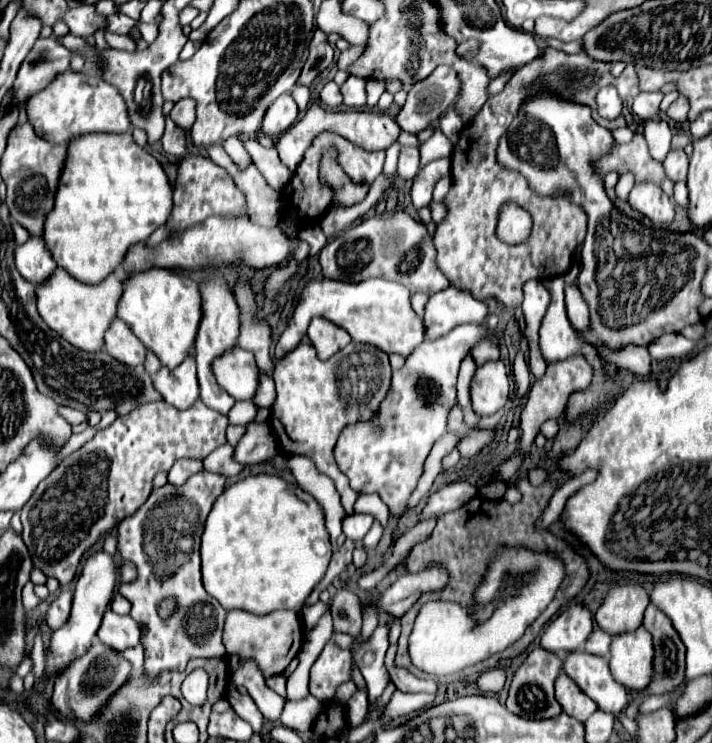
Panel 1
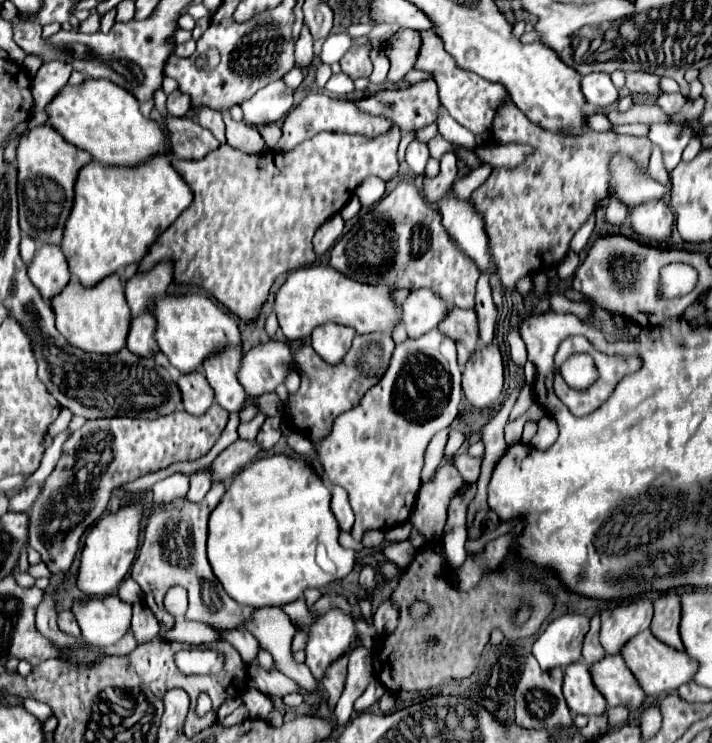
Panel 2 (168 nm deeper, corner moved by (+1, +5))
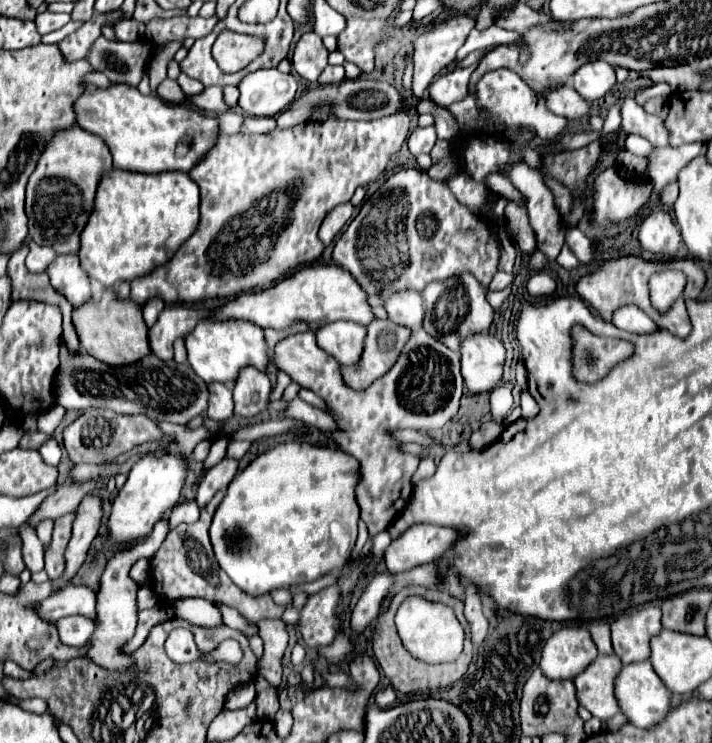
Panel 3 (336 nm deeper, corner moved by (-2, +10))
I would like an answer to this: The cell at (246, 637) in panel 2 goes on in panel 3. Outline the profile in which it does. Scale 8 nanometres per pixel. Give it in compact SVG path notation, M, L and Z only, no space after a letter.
M199 598L173 600L171 608L173 608L175 616L189 620L191 624L199 624L203 628L213 628L213 626L223 624L219 610L209 600L199 600Z

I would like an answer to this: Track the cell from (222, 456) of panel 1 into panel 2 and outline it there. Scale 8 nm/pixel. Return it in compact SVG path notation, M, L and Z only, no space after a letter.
M202 467L194 473L190 473L190 489L186 497L190 501L202 501L202 497L208 493L212 485L212 467Z

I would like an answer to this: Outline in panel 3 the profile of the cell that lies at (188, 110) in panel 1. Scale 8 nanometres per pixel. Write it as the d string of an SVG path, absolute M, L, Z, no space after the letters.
M165 78L165 80L159 84L157 94L159 94L165 102L171 102L171 104L179 104L179 102L185 100L185 94L183 94L183 90L179 88L179 84L177 84L175 80L169 80L169 78Z

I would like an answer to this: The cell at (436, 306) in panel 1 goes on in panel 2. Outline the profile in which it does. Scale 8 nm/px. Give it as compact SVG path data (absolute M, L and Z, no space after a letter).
M416 289L402 303L404 307L404 327L408 337L416 339L440 325L448 315L448 307L442 297L436 297L430 289Z

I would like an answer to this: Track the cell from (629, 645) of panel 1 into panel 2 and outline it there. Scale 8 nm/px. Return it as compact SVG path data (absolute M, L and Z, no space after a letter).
M650 629L638 633L628 643L624 643L624 649L620 653L624 657L624 663L628 665L628 669L636 677L638 685L644 687L644 693L648 697L656 697L660 693L672 693L672 691L676 691L682 683L692 681L692 675L696 671L696 663L684 651L676 651L676 649L660 643L652 635Z

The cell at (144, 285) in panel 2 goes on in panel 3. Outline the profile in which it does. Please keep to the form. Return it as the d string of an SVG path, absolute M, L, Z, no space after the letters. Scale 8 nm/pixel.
M153 298L153 300L149 300L145 306L143 306L143 318L145 318L145 322L151 326L151 324L155 324L155 320L157 320L157 316L159 316L159 312L165 308L165 304L163 304L163 300L159 300L159 298Z

